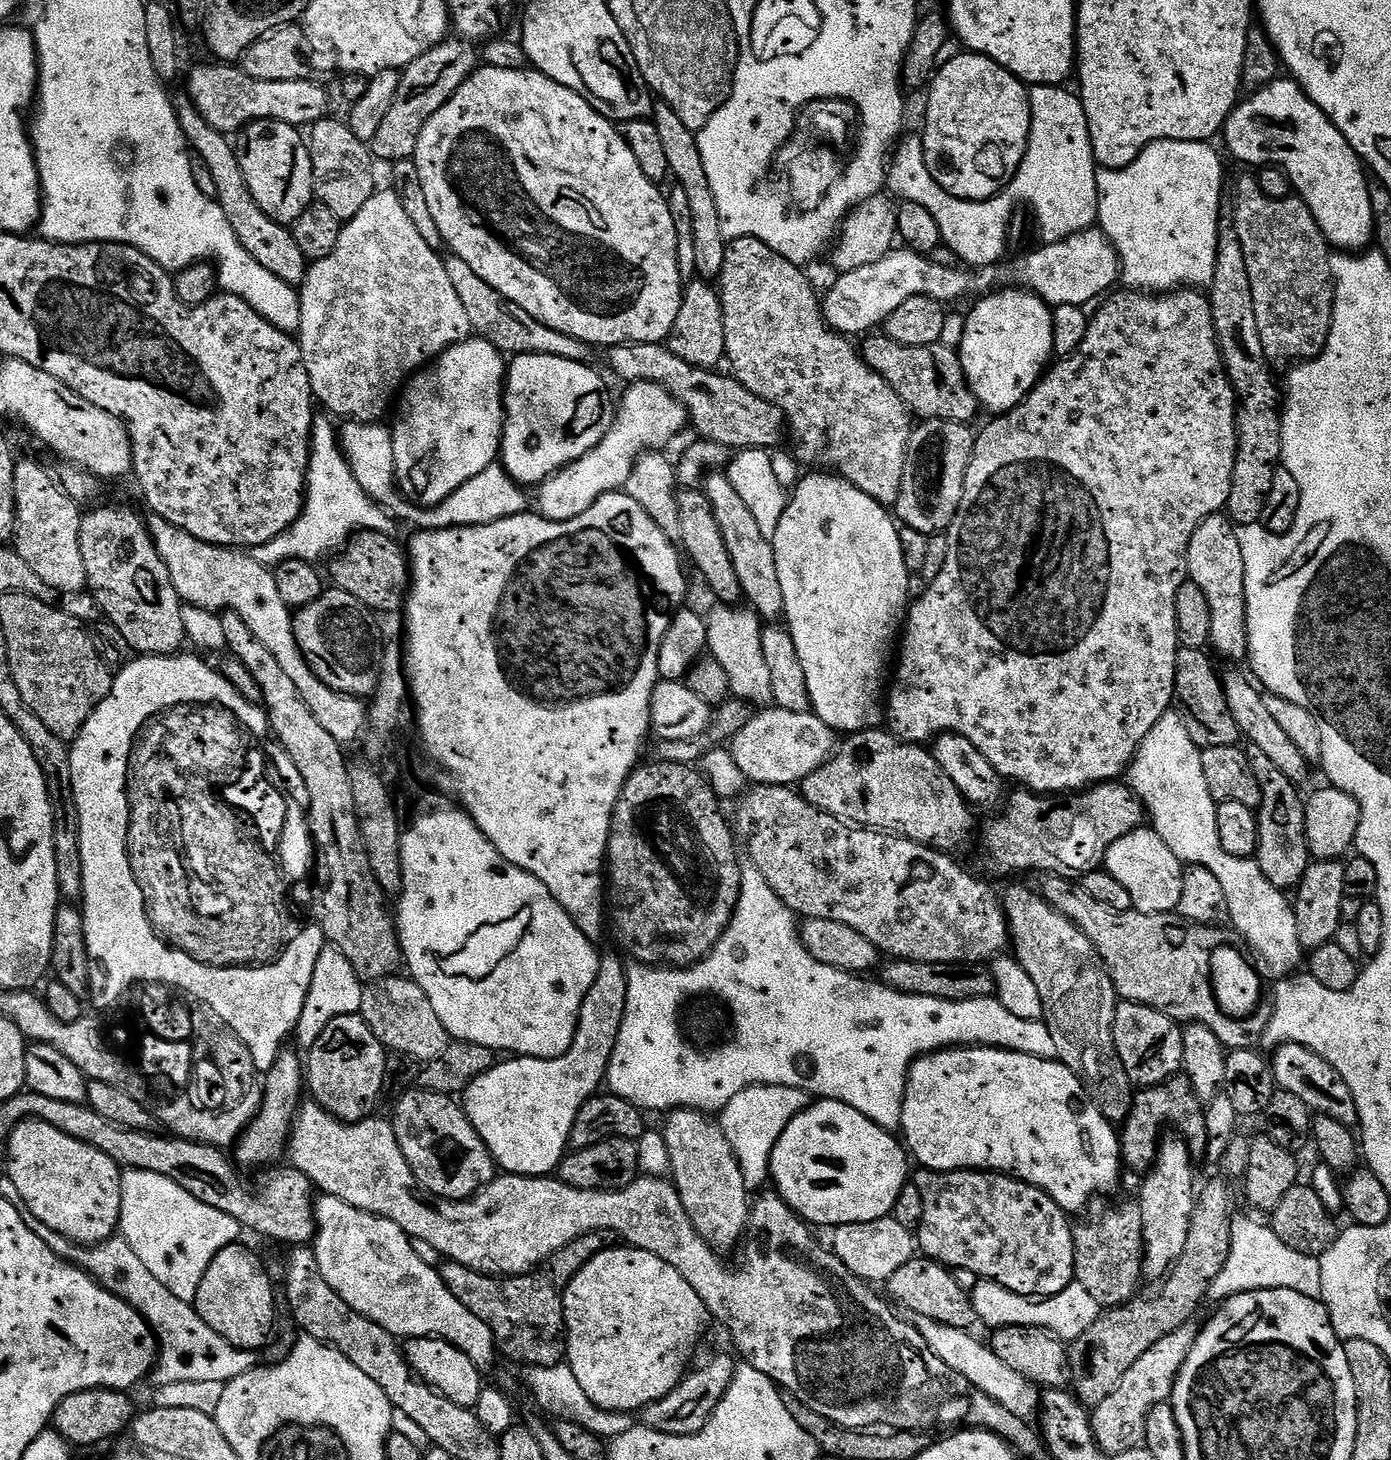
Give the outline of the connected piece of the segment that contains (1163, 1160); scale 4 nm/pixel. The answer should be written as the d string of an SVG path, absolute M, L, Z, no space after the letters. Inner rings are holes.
M1179 1135L1161 1139L1156 1149L1156 1162L1143 1177L1138 1203L1142 1214L1143 1279L1160 1282L1167 1277L1182 1249L1186 1247L1186 1234L1190 1234L1190 1218L1196 1205L1197 1193L1192 1192L1192 1167L1194 1161L1188 1145Z

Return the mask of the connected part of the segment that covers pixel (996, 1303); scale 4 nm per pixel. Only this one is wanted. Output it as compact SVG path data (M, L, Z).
M985 1280L977 1281L970 1295L977 1319L990 1326L989 1329L1014 1326L1041 1328L1063 1342L1071 1342L1081 1337L1102 1314L1102 1307L1077 1281L1073 1281L1066 1290L1057 1295L1041 1300L1020 1296L1006 1290L996 1281Z

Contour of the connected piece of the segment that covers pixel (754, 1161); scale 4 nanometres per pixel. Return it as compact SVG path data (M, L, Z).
M763 1086L747 1088L742 1090L742 1094L734 1094L734 1098L730 1098L730 1102L718 1116L719 1126L726 1134L726 1142L730 1142L730 1150L734 1150L734 1154L738 1158L742 1178L750 1190L756 1190L756 1188L760 1187L760 1189L763 1189L765 1187L763 1184L767 1185L769 1183L772 1151L776 1145L776 1139L780 1137L781 1132L784 1130L785 1121L783 1119L776 1120L776 1096L778 1096L778 1092L774 1088Z

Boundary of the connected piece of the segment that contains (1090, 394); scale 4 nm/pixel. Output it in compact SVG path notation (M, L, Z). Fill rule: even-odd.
M1120 290L1117 296L1114 295L1109 295L1104 300L1109 299L1101 306L1100 313L1091 317L1086 330L1086 338L1079 350L1073 356L1061 359L1060 365L1056 369L1053 367L1040 383L1025 396L1024 401L1017 408L1011 408L1010 411L992 418L992 421L975 437L956 522L948 527L946 533L948 549L944 552L944 565L941 566L940 573L933 578L932 585L925 590L924 597L917 604L915 601L907 609L906 623L902 628L902 639L898 644L898 659L894 664L894 675L891 677L890 687L886 692L886 728L899 740L907 740L910 744L924 746L944 733L965 736L986 756L987 761L996 768L996 772L1001 778L1008 782L1013 780L1021 789L1037 794L1079 794L1097 784L1119 781L1131 765L1137 750L1142 746L1146 734L1150 734L1150 730L1154 730L1154 726L1158 726L1158 722L1173 707L1176 691L1176 659L1181 650L1178 624L1175 620L1175 599L1178 598L1178 590L1188 575L1188 543L1194 530L1203 520L1208 516L1223 513L1227 509L1232 475L1234 474L1236 392L1228 383L1228 375L1224 373L1224 364L1220 361L1220 348L1216 344L1216 331L1212 325L1212 305L1208 303L1207 295L1196 290L1173 290L1160 295L1139 290ZM960 552L965 556L964 564L968 567L968 577L965 578L964 584L960 584Z

